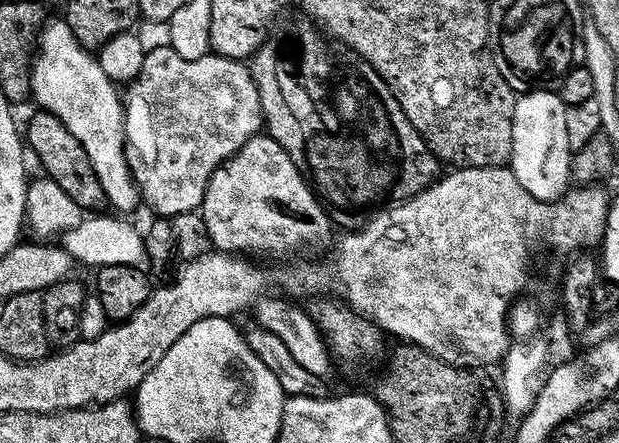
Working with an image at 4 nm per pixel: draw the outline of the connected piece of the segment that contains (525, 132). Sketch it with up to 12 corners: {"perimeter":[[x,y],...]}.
{"perimeter":[[524,91],[513,109],[511,172],[541,203],[569,190],[568,106]]}

